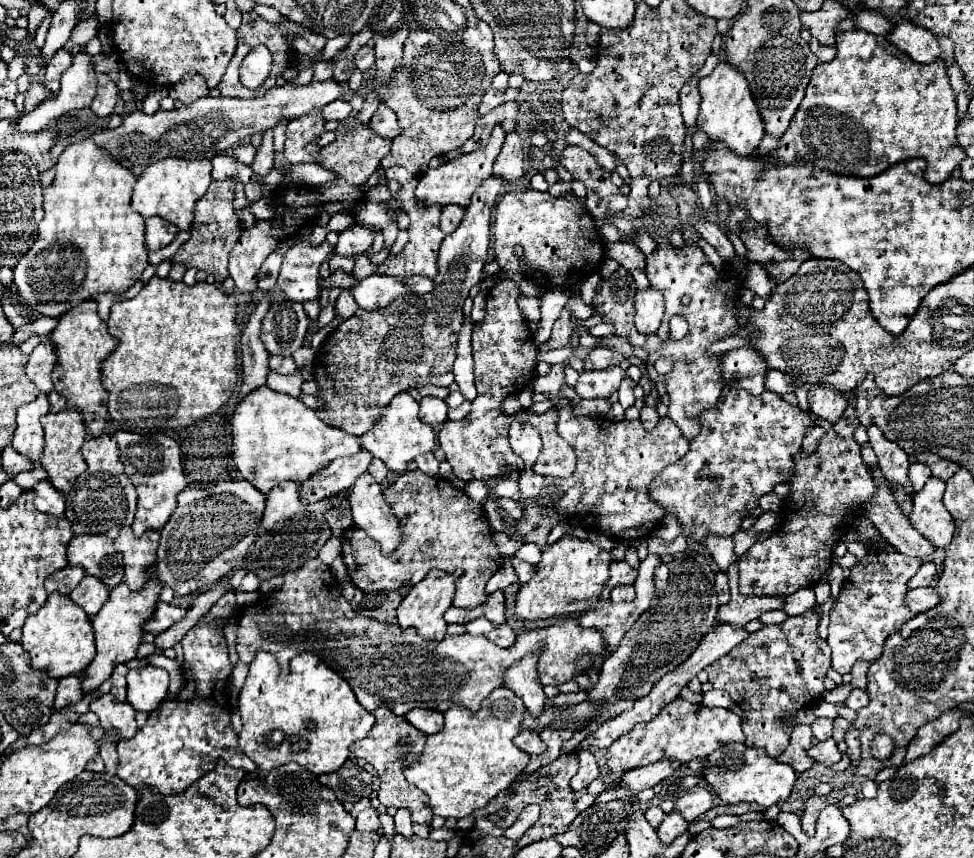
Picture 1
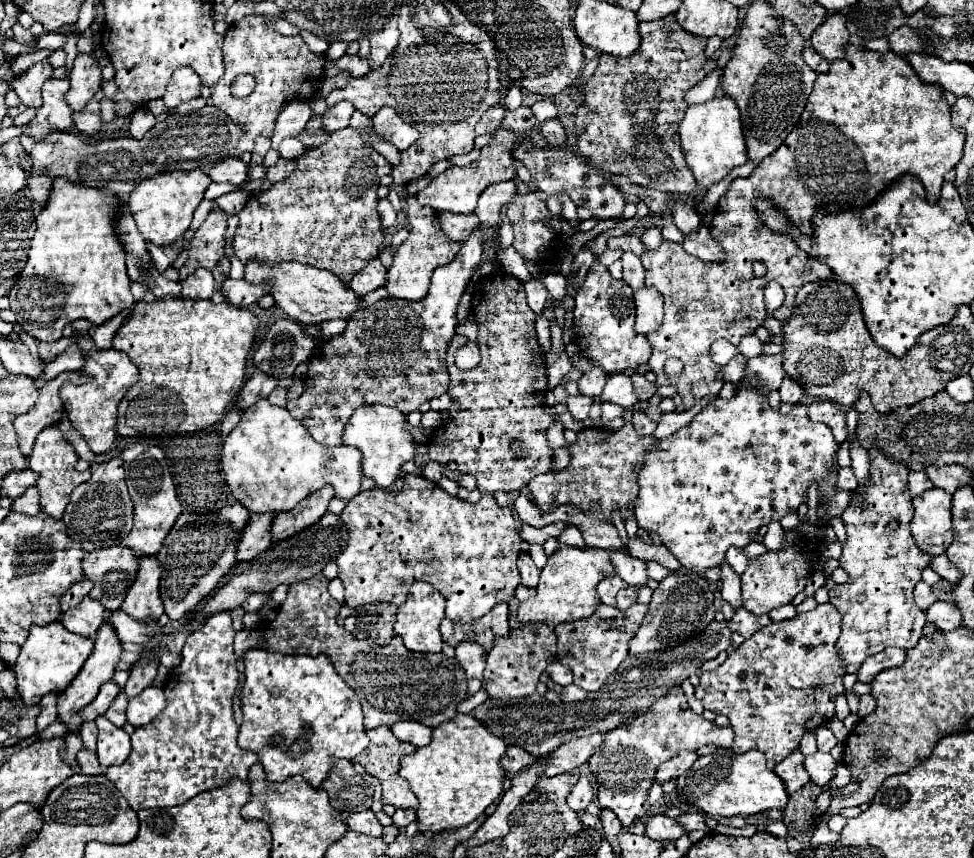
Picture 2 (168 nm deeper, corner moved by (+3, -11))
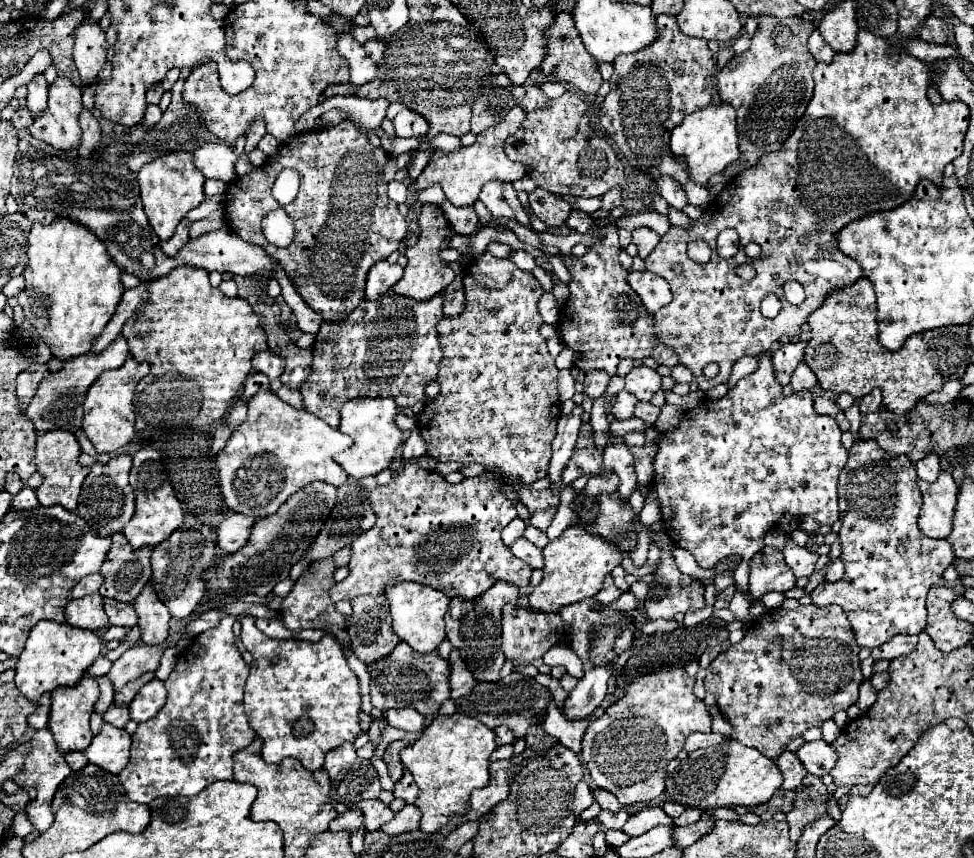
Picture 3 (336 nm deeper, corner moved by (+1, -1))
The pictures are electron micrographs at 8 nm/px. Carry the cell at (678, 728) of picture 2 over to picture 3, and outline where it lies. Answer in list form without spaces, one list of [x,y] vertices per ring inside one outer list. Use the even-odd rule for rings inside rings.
[[[683,668],[637,678],[631,682],[627,694],[617,704],[607,708],[599,720],[593,720],[589,724],[581,742],[583,748],[579,756],[587,766],[593,782],[599,788],[615,794],[623,806],[649,802],[657,798],[665,790],[665,766],[681,752],[685,738],[693,732],[705,732],[705,734],[711,732],[711,716],[707,712],[705,702],[695,698],[693,682],[695,678],[691,678]]]

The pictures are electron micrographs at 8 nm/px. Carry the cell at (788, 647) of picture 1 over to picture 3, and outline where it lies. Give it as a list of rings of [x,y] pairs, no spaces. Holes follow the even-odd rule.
[[[809,604],[809,606],[799,606],[797,610],[785,610],[785,608],[779,608],[779,610],[767,610],[757,622],[753,622],[743,640],[737,642],[737,644],[729,644],[729,648],[725,652],[721,652],[711,664],[709,668],[705,670],[707,676],[705,676],[705,690],[715,694],[717,698],[717,706],[721,710],[721,714],[727,718],[729,716],[729,722],[733,726],[733,734],[731,738],[733,740],[739,740],[741,744],[745,746],[753,746],[757,748],[759,752],[763,752],[767,758],[773,760],[773,756],[779,756],[783,752],[783,748],[793,740],[793,738],[799,738],[807,728],[813,728],[813,726],[821,726],[827,718],[833,718],[837,710],[847,710],[849,706],[853,706],[857,702],[857,694],[859,694],[859,684],[863,682],[861,678],[861,672],[859,672],[859,646],[853,638],[853,630],[851,630],[851,624],[845,616],[845,612],[841,608],[837,608],[837,604],[829,604],[825,608],[817,608],[815,604]]]

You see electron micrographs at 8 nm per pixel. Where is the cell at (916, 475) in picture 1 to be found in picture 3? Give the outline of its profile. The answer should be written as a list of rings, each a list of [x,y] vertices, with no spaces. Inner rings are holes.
[[[929,454],[927,458],[915,462],[915,470],[917,470],[917,476],[925,482],[935,482],[941,468],[939,468],[939,456],[937,454]]]

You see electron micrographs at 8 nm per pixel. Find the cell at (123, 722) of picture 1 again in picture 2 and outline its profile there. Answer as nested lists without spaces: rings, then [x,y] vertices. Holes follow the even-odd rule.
[[[99,716],[95,722],[99,726],[97,758],[99,758],[101,774],[105,774],[109,766],[119,766],[129,758],[131,740],[129,740],[129,734],[123,728],[117,728],[105,716]]]

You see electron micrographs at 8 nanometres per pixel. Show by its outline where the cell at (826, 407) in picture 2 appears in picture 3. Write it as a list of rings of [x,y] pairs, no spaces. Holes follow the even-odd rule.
[[[815,398],[815,410],[819,414],[827,414],[827,416],[833,416],[839,424],[839,428],[845,432],[849,430],[849,420],[845,420],[845,414],[843,410],[839,408],[839,404],[833,400],[833,398]]]

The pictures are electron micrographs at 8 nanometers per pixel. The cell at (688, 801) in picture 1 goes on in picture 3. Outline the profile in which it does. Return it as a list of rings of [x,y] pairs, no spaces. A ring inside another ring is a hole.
[[[659,806],[645,808],[627,820],[627,824],[623,826],[623,832],[627,836],[641,836],[649,828],[655,828],[661,824],[673,824],[673,820],[663,812],[663,808],[659,808]]]

